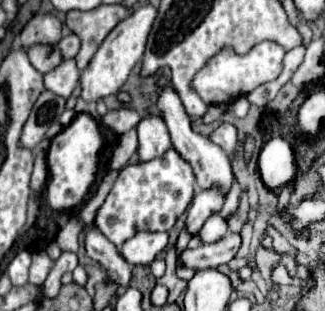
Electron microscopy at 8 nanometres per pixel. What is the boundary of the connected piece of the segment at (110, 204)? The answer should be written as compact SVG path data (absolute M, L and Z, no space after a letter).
M169 149L169 153L157 161L147 161L145 165L127 165L123 171L119 171L117 181L97 213L95 225L117 247L121 247L129 237L133 237L133 233L141 229L169 231L189 207L193 199L193 185L193 169L177 155L175 149Z

